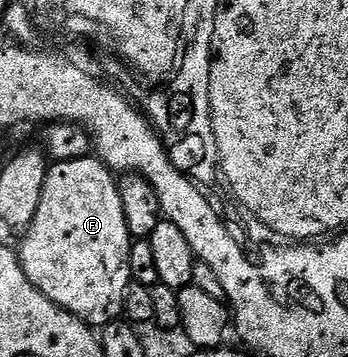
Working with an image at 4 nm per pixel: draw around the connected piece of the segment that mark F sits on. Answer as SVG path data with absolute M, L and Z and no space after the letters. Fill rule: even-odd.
M89 157L87 159L75 159L74 161L62 161L61 163L52 163L48 168L48 176L42 185L42 201L38 201L38 213L34 213L34 221L29 225L28 230L23 232L24 239L18 246L20 264L26 273L28 280L40 290L54 305L69 311L74 317L78 317L82 322L91 325L93 328L102 329L107 323L115 323L124 315L124 298L130 284L128 274L128 258L130 249L133 245L133 237L126 229L126 217L122 213L122 197L118 179L99 157Z

